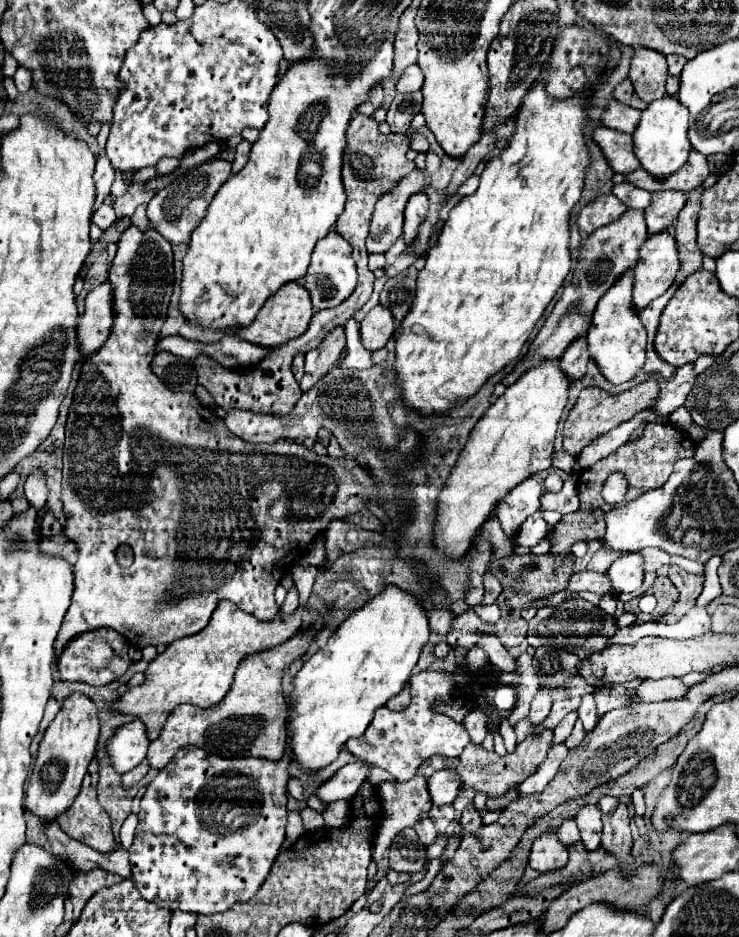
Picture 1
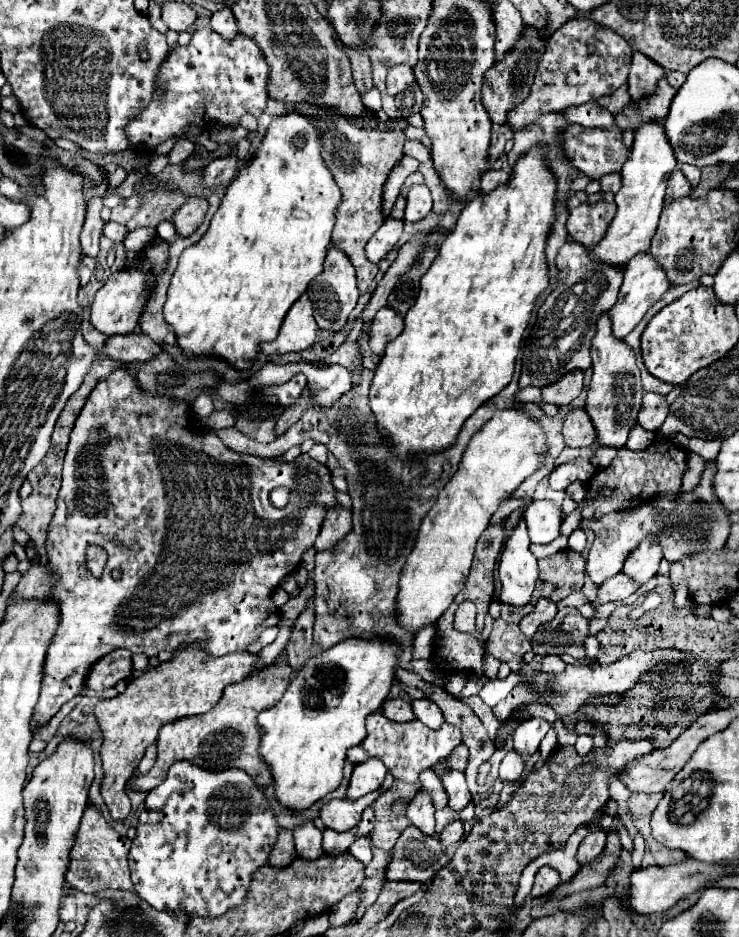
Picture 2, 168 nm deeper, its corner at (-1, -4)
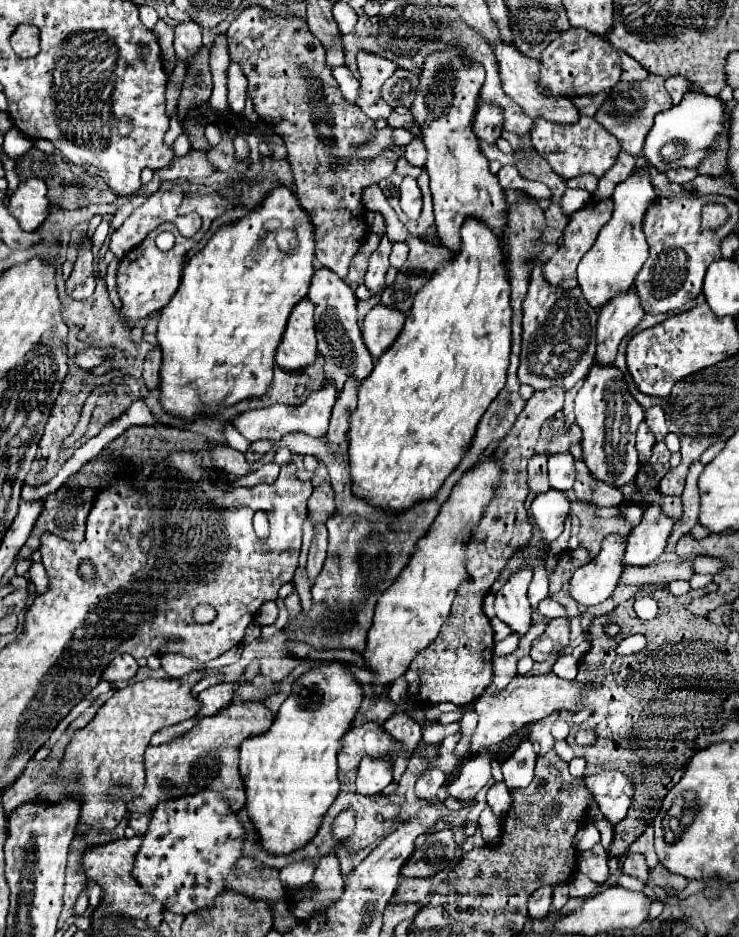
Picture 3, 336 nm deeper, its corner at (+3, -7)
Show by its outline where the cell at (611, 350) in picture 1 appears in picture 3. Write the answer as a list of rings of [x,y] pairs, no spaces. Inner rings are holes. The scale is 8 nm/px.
[[[594,361],[576,395],[576,423],[582,429],[584,461],[596,479],[620,487],[636,477],[640,461],[634,449],[634,435],[642,419],[644,407],[630,393],[624,373],[616,365],[600,365]]]

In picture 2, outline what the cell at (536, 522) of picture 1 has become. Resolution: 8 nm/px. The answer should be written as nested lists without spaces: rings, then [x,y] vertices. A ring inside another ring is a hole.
[[[548,500],[530,502],[524,510],[524,520],[528,526],[530,540],[534,544],[550,544],[560,536],[562,524],[562,506],[552,504]]]

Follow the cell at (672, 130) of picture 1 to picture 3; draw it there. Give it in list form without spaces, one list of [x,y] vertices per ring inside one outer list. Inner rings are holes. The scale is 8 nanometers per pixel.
[[[646,163],[638,167],[626,181],[616,185],[614,195],[612,195],[612,201],[614,201],[612,219],[600,229],[596,243],[580,259],[578,283],[584,291],[584,297],[594,309],[600,309],[602,305],[606,305],[620,291],[630,289],[640,267],[648,259],[648,241],[642,231],[642,223],[644,223],[644,215],[650,203],[656,199],[652,175],[648,169],[650,165]]]

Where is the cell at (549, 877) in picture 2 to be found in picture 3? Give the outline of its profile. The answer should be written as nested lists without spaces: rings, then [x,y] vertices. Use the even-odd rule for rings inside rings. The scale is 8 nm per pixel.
[[[542,885],[530,895],[528,913],[532,917],[536,917],[536,919],[546,917],[548,911],[550,911],[550,905],[552,905],[552,887],[550,885]]]

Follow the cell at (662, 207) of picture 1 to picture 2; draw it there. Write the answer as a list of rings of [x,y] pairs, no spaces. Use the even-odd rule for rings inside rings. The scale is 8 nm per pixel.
[[[676,166],[676,168],[670,172],[670,176],[668,176],[668,190],[666,190],[666,198],[668,198],[668,200],[682,198],[682,196],[690,194],[690,190],[692,190],[690,182],[686,180],[684,172],[680,170],[680,166]]]

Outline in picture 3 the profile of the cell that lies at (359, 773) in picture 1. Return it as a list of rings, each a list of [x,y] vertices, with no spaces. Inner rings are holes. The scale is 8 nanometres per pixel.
[[[364,757],[358,767],[356,791],[362,795],[376,795],[392,781],[392,763],[384,759]]]

